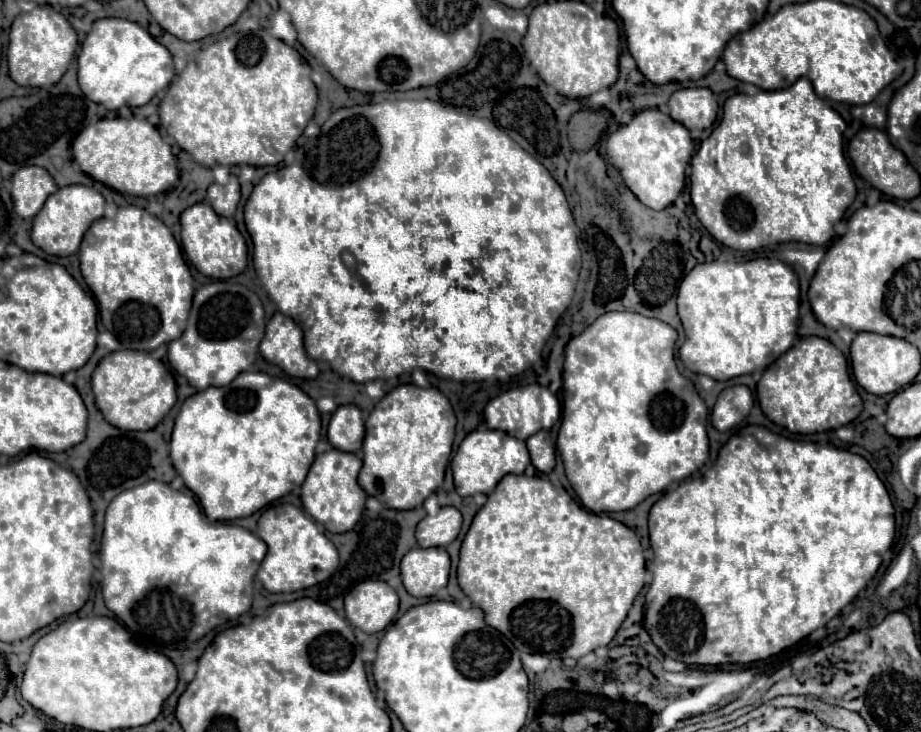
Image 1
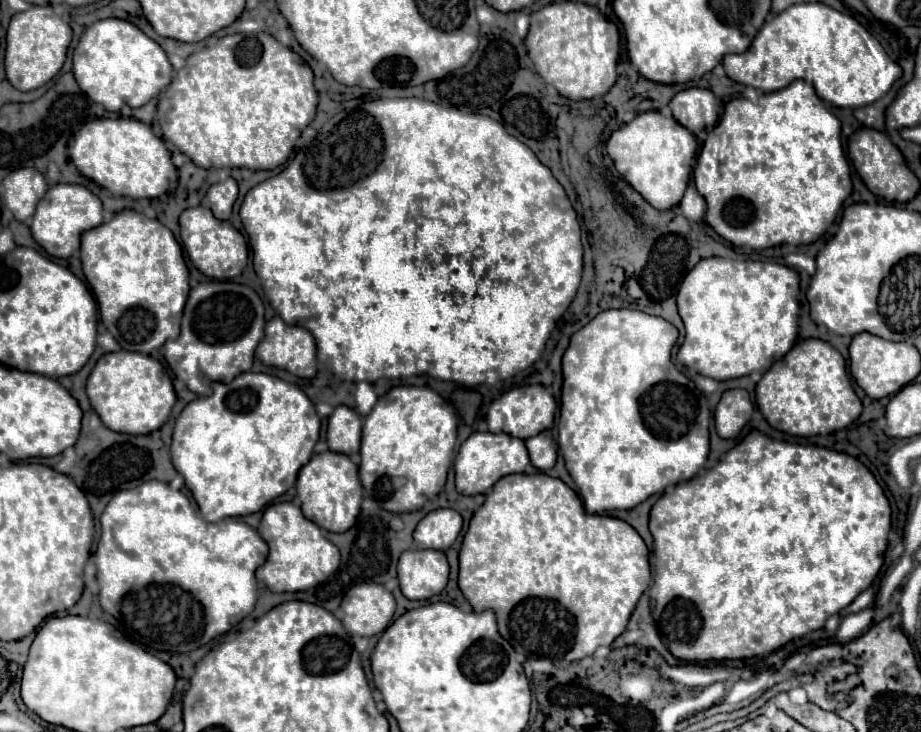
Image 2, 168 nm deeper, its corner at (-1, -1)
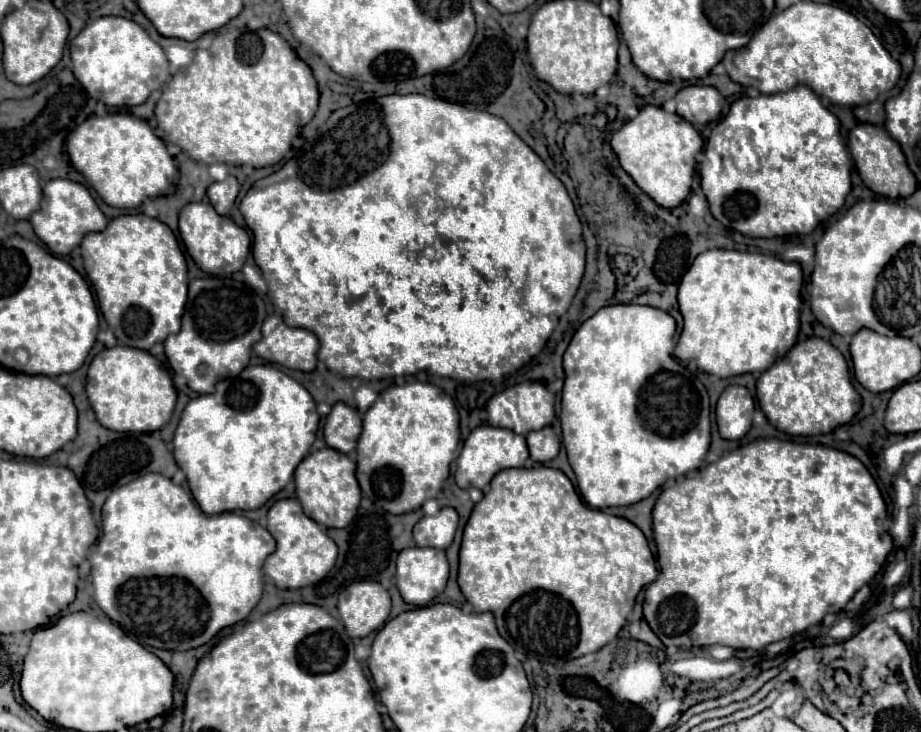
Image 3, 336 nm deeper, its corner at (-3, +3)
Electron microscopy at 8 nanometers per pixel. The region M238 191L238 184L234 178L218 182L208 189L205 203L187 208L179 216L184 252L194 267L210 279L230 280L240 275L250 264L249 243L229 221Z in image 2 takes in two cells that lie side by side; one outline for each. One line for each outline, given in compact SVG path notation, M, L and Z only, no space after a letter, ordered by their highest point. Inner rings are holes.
M234 178L210 186L205 195L205 203L209 205L217 220L229 221L238 191L238 184Z
M206 203L187 208L179 216L182 247L190 262L210 279L230 280L250 264L250 247L230 221L217 220Z

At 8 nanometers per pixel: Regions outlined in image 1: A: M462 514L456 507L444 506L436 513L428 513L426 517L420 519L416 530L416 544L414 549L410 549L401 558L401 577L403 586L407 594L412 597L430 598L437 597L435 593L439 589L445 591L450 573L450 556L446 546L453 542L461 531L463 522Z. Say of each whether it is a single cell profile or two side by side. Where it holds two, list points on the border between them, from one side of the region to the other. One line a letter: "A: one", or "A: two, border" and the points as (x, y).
A: two, border (417, 546), (443, 546), (445, 548)

